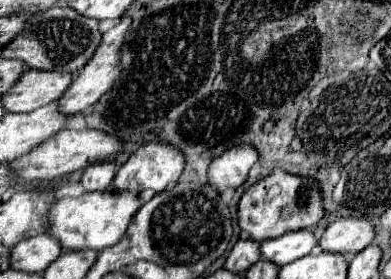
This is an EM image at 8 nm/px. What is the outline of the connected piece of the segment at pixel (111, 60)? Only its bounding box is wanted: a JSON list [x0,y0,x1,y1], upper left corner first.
[59,17,131,115]

